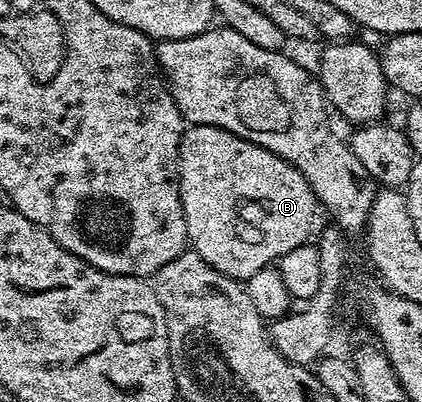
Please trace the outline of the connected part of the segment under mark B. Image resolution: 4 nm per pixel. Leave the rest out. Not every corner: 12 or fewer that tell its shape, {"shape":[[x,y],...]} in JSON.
{"shape":[[221,127],[179,144],[190,248],[246,283],[308,244],[315,192]]}

